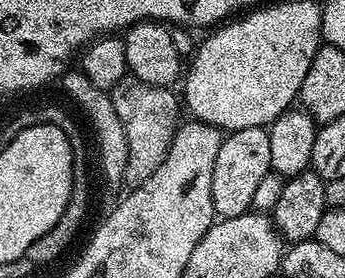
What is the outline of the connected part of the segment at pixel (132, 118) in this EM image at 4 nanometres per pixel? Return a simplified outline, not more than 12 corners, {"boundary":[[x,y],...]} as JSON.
{"boundary":[[132,77],[111,89],[130,184],[167,157],[176,90]]}

